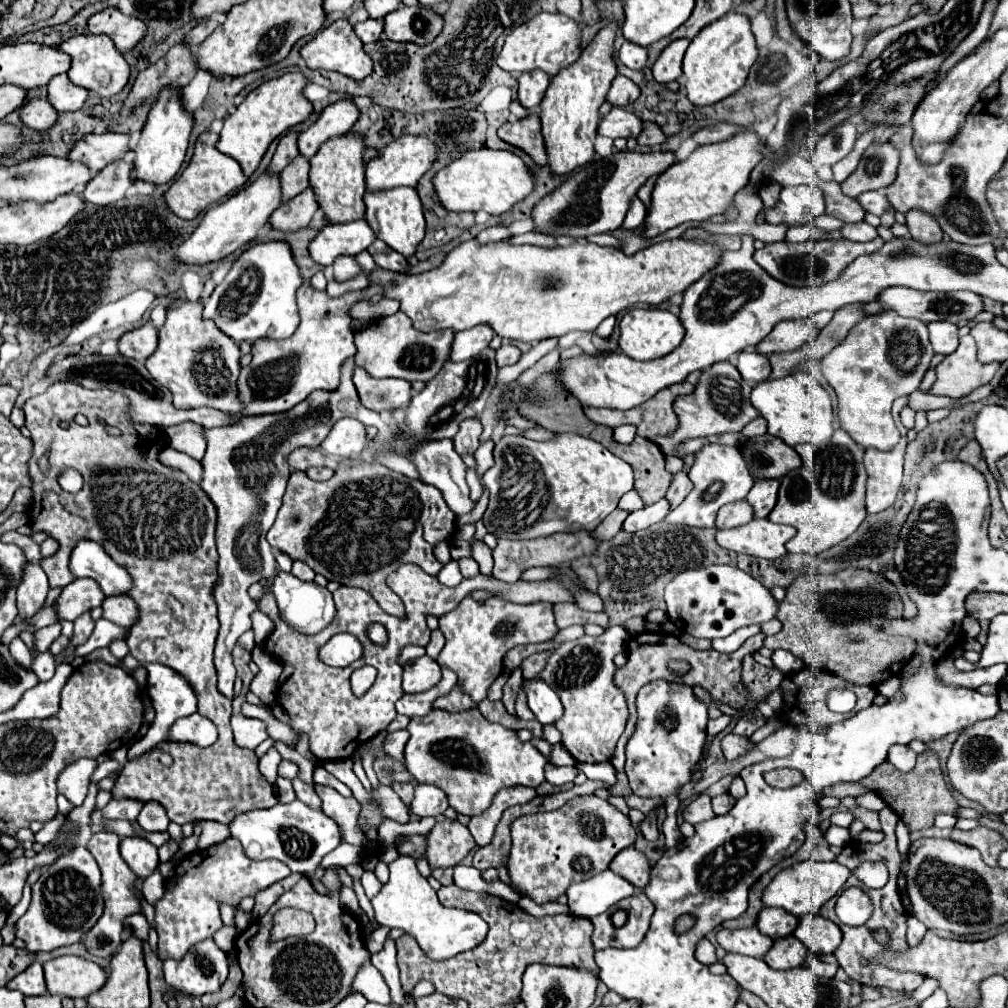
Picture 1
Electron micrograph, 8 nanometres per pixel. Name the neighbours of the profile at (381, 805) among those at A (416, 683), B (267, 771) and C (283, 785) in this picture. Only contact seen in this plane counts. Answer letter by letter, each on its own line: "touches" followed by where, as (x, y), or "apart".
A: apart
B: apart
C: apart

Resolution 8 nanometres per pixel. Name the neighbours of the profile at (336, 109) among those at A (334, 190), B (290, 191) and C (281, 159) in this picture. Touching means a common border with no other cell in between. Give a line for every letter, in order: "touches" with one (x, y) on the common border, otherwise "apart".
A: touches (325, 141)
B: touches (303, 155)
C: touches (297, 143)

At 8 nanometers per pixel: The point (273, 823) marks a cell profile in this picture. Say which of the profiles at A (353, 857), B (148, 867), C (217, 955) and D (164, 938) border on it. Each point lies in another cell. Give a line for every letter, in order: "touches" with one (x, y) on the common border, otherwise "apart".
A: touches (327, 853)
B: apart
C: apart
D: touches (260, 859)

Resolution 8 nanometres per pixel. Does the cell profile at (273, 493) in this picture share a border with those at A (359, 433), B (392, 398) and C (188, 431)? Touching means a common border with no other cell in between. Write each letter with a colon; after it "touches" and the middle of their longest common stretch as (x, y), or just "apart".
A: touches (351, 417)
B: touches (359, 394)
C: touches (206, 444)

